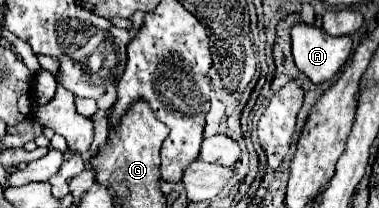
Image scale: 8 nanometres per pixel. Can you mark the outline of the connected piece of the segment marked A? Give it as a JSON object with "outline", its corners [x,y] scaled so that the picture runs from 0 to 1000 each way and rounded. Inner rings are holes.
{"outline":[[[789,115],[768,144],[768,212],[784,327],[826,404],[873,385],[931,250],[926,173],[884,183],[815,115]]]}

